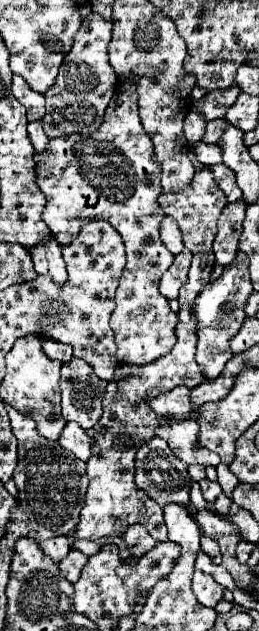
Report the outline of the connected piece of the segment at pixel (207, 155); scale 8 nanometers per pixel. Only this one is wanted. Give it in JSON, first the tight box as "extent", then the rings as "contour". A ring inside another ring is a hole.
{"extent":[192,141,222,165],"contour":[[[198,141],[198,145],[192,147],[196,153],[196,159],[202,165],[216,165],[222,163],[222,149],[218,149],[218,145],[208,145],[204,141]]]}

